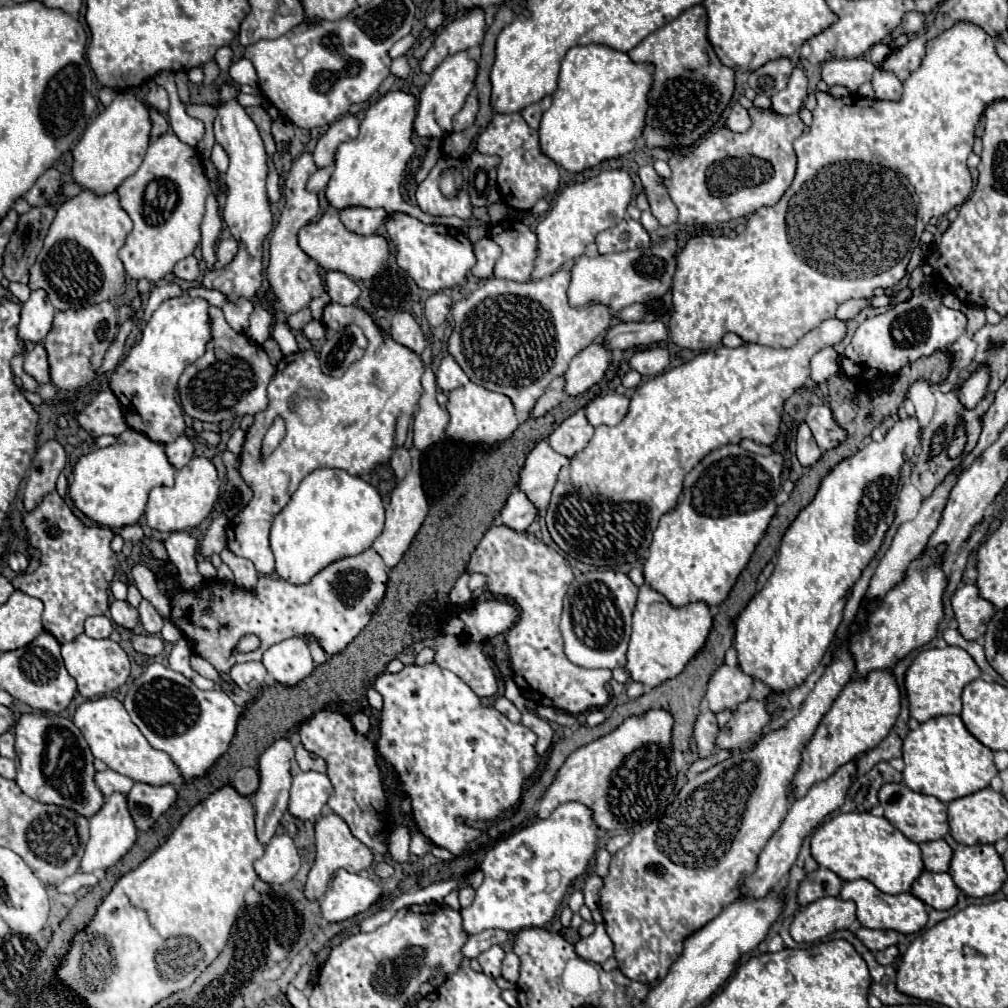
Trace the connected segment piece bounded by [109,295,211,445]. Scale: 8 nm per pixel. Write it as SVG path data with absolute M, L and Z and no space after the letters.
M173 297L163 301L145 323L141 341L135 343L123 363L111 375L111 389L121 403L125 423L151 441L167 445L185 435L183 411L175 401L177 383L183 369L197 361L205 353L205 345L211 339L209 303L199 297Z

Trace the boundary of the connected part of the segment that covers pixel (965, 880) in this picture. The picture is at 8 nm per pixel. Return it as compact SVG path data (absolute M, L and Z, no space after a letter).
M969 845L953 853L949 875L969 897L995 895L1007 879L1001 855L993 845Z

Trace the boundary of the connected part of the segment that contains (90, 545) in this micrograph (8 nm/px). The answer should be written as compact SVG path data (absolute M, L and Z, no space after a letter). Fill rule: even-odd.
M53 491L31 511L23 515L23 523L27 529L29 543L39 547L43 553L41 565L33 573L19 573L11 583L17 591L23 591L31 597L43 601L43 629L51 633L61 645L73 641L77 635L83 633L83 623L91 615L103 615L109 609L109 587L117 567L117 555L111 549L111 539L115 533L109 527L85 527L69 509L69 505Z

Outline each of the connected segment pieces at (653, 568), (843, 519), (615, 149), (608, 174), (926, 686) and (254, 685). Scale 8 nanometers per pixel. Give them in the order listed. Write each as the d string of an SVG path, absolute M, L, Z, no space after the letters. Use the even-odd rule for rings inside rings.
M725 445L721 449L715 449L699 465L695 465L685 475L683 493L675 509L661 517L659 527L653 533L649 557L643 565L647 585L659 591L673 607L685 607L697 601L719 605L721 601L725 601L739 573L749 563L749 557L763 537L771 517L775 515L775 495L781 487L781 467L783 457L779 453L761 457L755 453L747 453L739 445Z
M909 417L897 421L881 443L871 441L859 449L853 457L843 459L821 481L815 499L797 515L783 535L779 547L779 561L765 583L765 587L749 601L741 611L735 625L735 649L737 661L745 675L767 685L773 693L789 693L803 685L809 673L821 663L827 647L833 643L837 627L843 619L845 603L851 595L851 587L861 577L861 571L879 551L885 531L893 523L897 497L903 487L903 479L911 473L911 457L919 445L919 423Z
M583 45L573 47L565 55L559 71L559 85L553 93L553 105L543 113L539 127L539 147L557 167L569 173L581 173L597 167L603 161L627 155L637 145L643 133L647 93L653 83L653 67L633 63L627 53L613 51L605 45Z
M621 169L601 171L599 175L583 183L569 185L567 189L563 189L553 209L543 217L543 221L535 229L539 237L539 257L533 277L535 279L547 277L557 269L573 263L577 257L581 257L585 253L585 247L595 241L597 233L611 229L625 219L625 211L631 197L633 197L633 179L629 177L627 171Z
M943 647L943 649L925 649L921 651L905 675L905 689L909 699L911 717L919 723L929 721L937 715L959 715L961 713L961 693L967 683L979 677L979 667L973 657L961 647Z
M261 661L235 663L235 667L229 671L229 677L243 691L259 691L267 683L267 669Z

